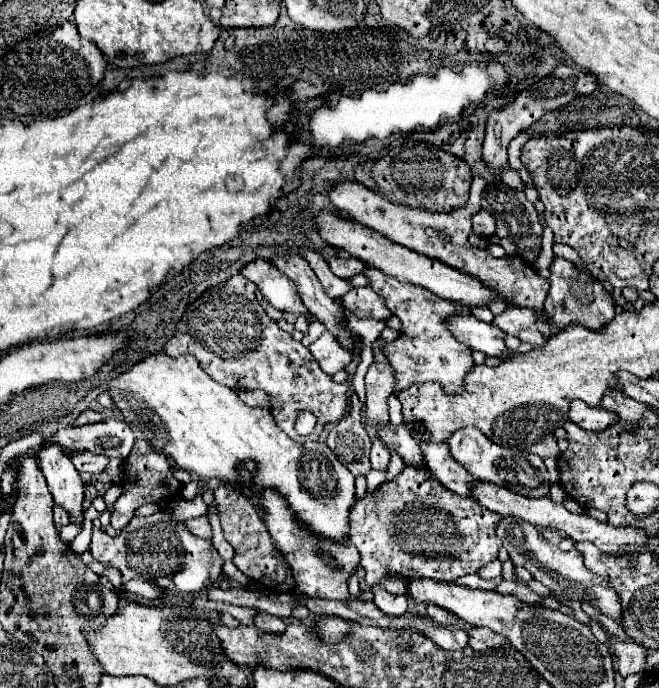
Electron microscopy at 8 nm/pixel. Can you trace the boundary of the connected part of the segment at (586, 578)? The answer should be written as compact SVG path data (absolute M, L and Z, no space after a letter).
M502 517L496 533L500 535L500 541L506 547L510 561L514 565L528 569L536 581L540 581L542 585L552 589L558 597L572 599L572 601L588 601L600 613L612 617L618 623L622 621L620 595L616 591L612 591L610 583L604 577L594 575L590 569L586 569L582 553L576 547L570 551L562 551L556 545L548 543L536 527L532 527L530 523L524 523L522 519L512 519L512 517Z

